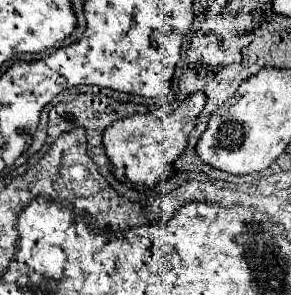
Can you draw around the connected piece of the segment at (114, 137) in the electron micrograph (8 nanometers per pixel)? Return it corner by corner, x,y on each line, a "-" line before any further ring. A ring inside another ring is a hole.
193,93
167,115
153,111
115,121
115,125
105,129
103,133
103,147
111,161
111,173
121,181
129,181
137,191
147,191
168,179
169,169
173,161
183,153
187,137
193,131
197,115
201,113
205,101
207,99
203,93

